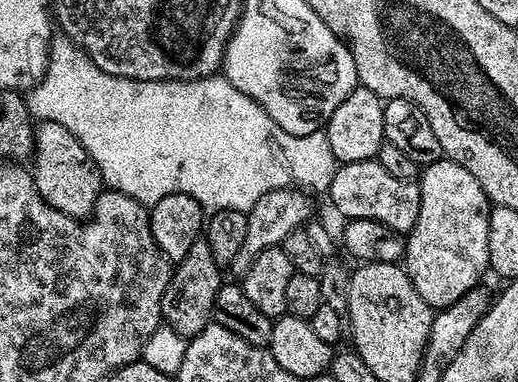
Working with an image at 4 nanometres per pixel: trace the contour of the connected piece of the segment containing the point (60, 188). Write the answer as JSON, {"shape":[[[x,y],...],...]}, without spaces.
{"shape":[[[40,121],[34,127],[33,175],[38,192],[47,204],[61,210],[66,216],[84,220],[91,215],[96,200],[103,191],[99,168],[75,135],[60,123]]]}

